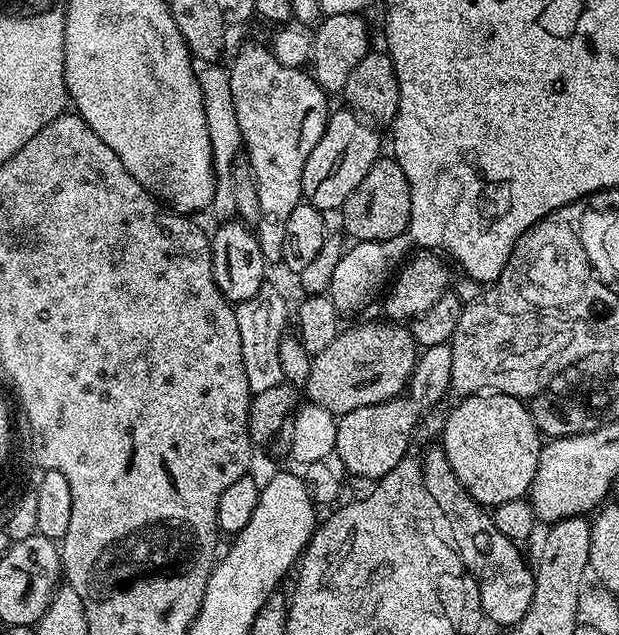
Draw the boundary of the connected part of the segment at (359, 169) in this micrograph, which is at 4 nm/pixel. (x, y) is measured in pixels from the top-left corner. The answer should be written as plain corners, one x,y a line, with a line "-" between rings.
347,108
333,109
328,115
322,140
314,144
314,152
310,152
310,160
306,160
306,168
302,172
303,201
325,212
339,211
350,192
362,184
362,176
366,176
376,159
381,157
380,138
376,130
375,125

